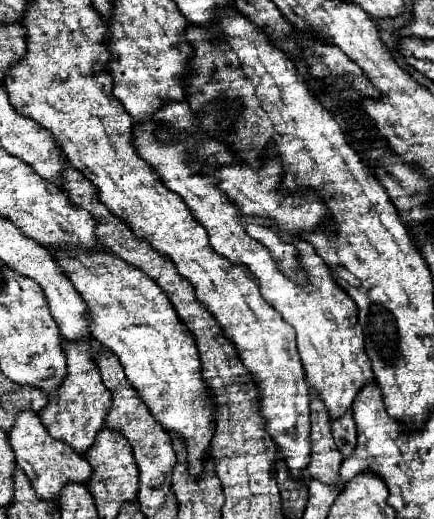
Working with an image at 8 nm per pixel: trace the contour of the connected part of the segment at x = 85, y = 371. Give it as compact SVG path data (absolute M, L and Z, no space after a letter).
M63 340L63 348L67 354L67 376L57 394L49 394L49 404L43 408L43 414L39 414L39 418L51 438L65 442L77 454L85 454L95 442L99 430L103 430L113 400L111 392L101 382L97 366L91 362L91 358L87 358L87 346L71 346Z

